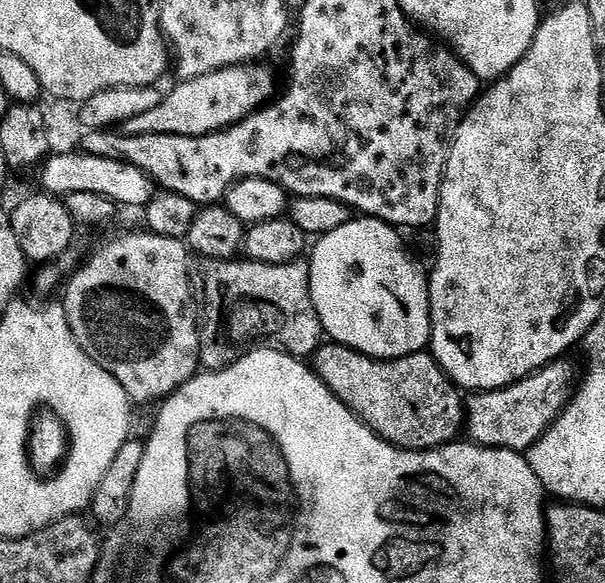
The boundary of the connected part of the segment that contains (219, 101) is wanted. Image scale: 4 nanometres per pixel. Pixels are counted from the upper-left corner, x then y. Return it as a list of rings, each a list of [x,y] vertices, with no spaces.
[[[264,64],[231,66],[194,80],[177,81],[177,86],[165,93],[162,104],[151,112],[142,112],[142,116],[134,116],[134,120],[126,120],[123,133],[134,136],[206,136],[238,124],[277,97],[275,72],[260,65]]]

